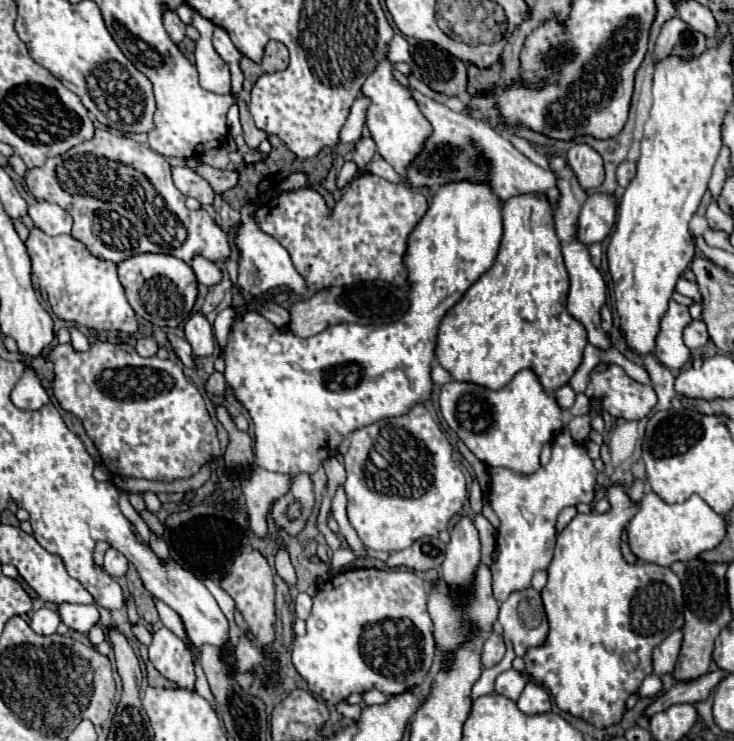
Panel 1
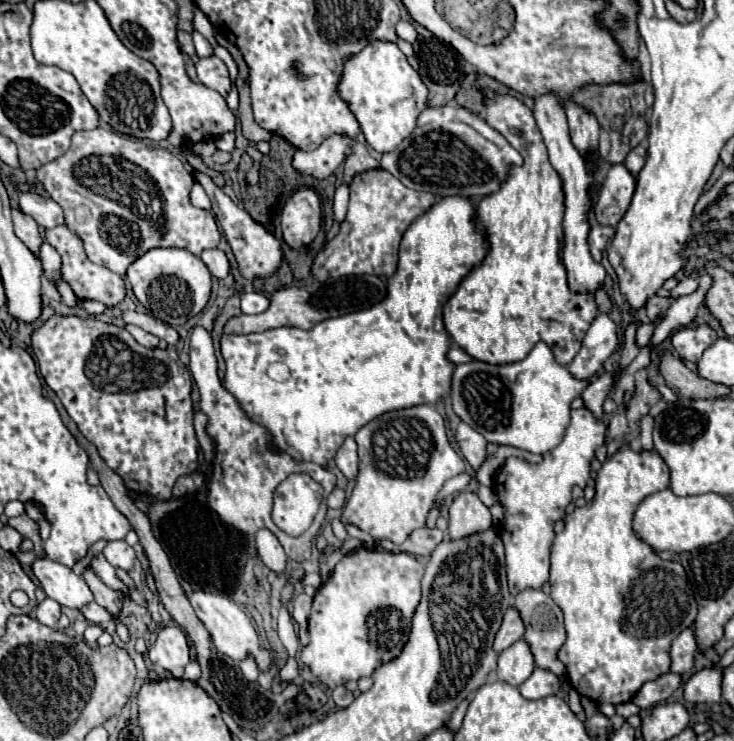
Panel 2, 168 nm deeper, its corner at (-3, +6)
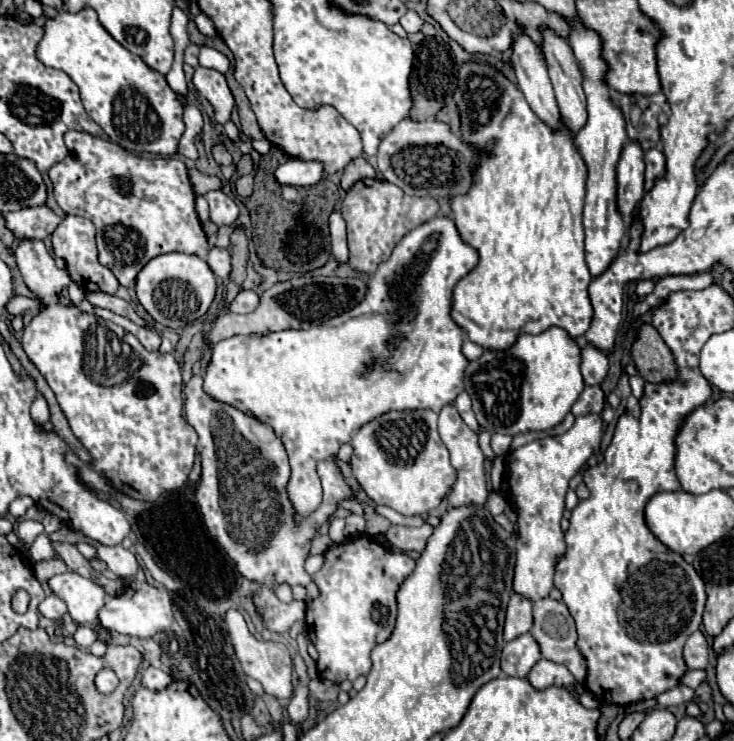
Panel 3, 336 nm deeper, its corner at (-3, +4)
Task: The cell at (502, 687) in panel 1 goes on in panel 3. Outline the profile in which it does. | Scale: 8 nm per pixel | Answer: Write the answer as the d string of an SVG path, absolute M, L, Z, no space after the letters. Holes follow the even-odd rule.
M527 632L505 644L503 656L501 656L501 668L507 676L525 678L539 658L541 658L539 644Z

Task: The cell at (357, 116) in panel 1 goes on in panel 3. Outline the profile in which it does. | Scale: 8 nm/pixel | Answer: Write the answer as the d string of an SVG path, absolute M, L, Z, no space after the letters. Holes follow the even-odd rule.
M297 158L287 160L275 170L275 180L289 186L313 186L321 180L323 166L319 162L303 162Z

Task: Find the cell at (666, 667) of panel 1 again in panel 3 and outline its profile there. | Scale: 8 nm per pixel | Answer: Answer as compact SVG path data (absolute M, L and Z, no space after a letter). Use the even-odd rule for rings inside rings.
M701 630L693 632L685 642L685 662L687 668L707 668L709 664L709 644Z

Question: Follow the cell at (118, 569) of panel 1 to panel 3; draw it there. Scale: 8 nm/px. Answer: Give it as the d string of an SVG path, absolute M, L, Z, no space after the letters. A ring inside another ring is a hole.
M95 546L95 550L115 576L133 578L137 574L139 562L131 550L125 550L123 546Z

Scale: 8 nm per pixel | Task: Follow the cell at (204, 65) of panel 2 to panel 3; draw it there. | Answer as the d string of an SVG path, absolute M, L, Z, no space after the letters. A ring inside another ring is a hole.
M199 66L193 74L193 84L195 84L197 92L211 102L216 122L226 124L230 120L235 100L229 92L225 76L217 70L209 70L209 68Z

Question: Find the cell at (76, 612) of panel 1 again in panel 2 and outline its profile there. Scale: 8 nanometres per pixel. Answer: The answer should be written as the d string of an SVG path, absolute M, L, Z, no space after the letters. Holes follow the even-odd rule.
M91 602L91 604L85 604L83 608L79 608L79 612L85 616L85 620L89 620L91 624L101 624L101 622L107 622L111 620L109 612L105 612L105 608L101 608L99 604Z

